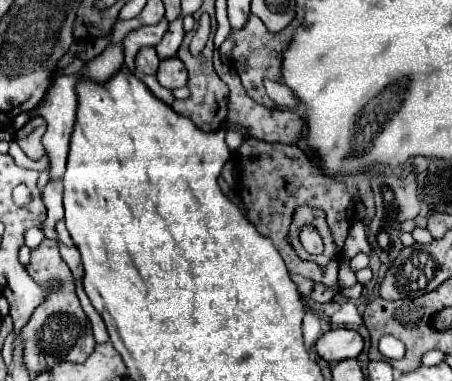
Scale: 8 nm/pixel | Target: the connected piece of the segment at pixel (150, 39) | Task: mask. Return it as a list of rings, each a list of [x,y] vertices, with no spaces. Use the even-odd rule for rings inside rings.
[[[163,19],[161,23],[157,25],[151,25],[151,27],[141,27],[141,29],[135,29],[133,33],[129,33],[125,39],[123,39],[123,53],[125,53],[125,67],[129,69],[129,73],[135,71],[135,55],[141,47],[155,47],[161,37],[165,35],[167,31],[167,21]]]

